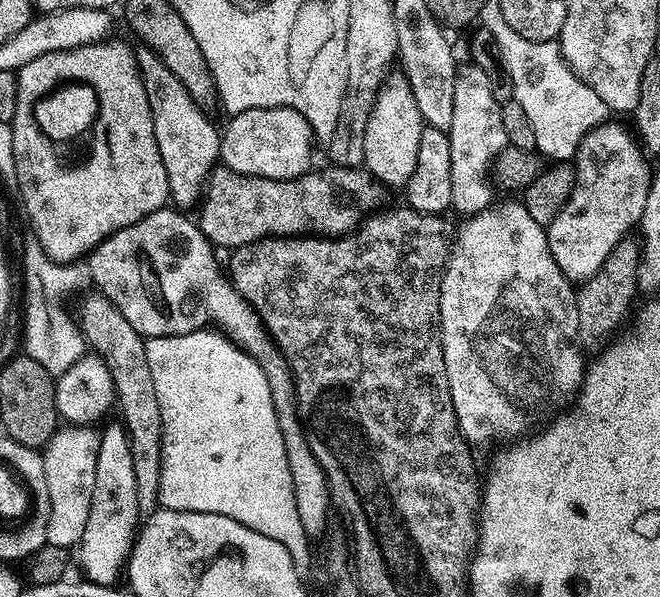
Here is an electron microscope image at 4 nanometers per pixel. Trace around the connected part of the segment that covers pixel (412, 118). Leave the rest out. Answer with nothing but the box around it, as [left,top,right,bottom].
[362,74,426,189]

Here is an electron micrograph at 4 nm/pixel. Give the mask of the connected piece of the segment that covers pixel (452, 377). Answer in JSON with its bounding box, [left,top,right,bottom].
[440,202,586,445]

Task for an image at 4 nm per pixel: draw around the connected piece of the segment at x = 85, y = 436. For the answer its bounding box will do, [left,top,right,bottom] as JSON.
[43,426,100,549]

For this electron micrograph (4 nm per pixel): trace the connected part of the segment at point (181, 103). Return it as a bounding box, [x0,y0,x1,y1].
[135,46,220,210]

